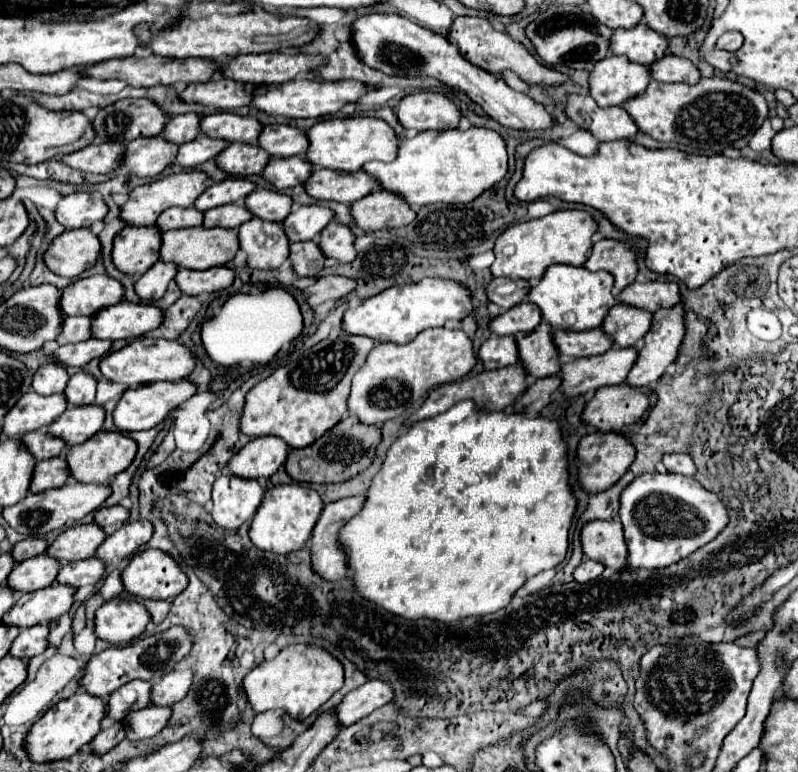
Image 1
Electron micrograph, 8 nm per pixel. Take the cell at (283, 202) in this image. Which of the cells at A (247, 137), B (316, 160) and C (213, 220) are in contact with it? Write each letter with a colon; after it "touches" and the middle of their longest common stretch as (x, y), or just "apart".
A: apart
B: apart
C: touches (247, 209)

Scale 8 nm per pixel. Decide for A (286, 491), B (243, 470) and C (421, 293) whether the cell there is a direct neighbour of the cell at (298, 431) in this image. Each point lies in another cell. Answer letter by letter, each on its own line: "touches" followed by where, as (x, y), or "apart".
A: apart
B: touches (273, 436)
C: touches (360, 334)

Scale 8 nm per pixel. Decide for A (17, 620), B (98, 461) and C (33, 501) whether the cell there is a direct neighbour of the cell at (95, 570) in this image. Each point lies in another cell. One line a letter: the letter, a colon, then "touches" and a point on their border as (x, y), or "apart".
A: touches (65, 584)
B: apart
C: apart

